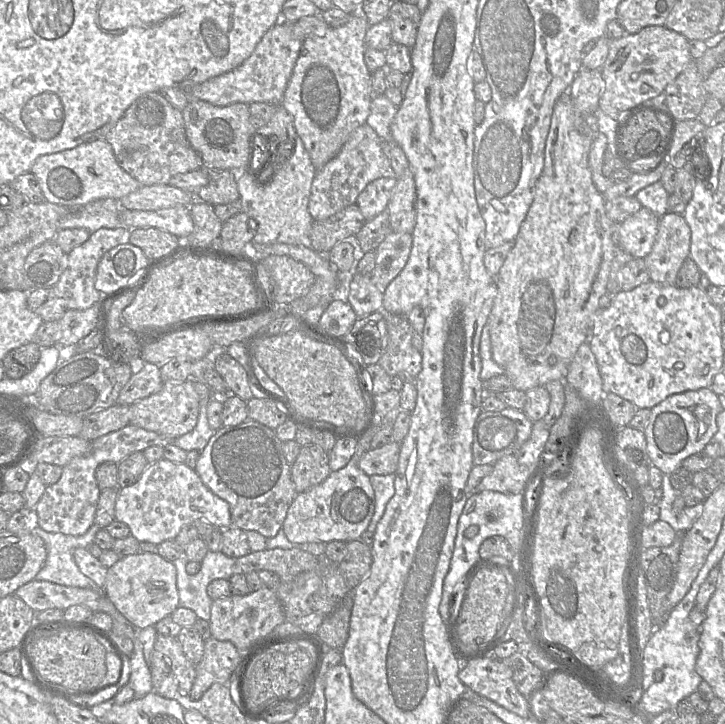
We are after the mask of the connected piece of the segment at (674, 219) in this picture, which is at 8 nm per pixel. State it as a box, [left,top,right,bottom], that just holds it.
[643,212,691,284]

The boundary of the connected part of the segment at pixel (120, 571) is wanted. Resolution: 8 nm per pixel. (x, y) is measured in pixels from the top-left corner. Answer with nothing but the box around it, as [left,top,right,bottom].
[104,552,179,629]

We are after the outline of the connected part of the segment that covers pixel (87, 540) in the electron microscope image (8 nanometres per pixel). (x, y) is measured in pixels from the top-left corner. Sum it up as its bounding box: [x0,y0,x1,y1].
[32,523,100,588]

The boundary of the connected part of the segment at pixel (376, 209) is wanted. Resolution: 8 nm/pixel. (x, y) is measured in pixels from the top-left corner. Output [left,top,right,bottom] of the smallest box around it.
[356,176,396,221]

